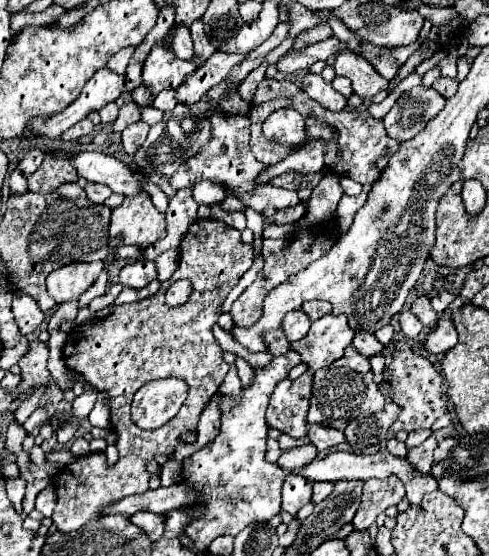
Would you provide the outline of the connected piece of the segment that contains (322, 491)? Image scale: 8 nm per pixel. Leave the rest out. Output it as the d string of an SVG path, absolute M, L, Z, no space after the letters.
M313 482L313 498L311 498L311 502L319 504L331 490L333 490L331 482Z

